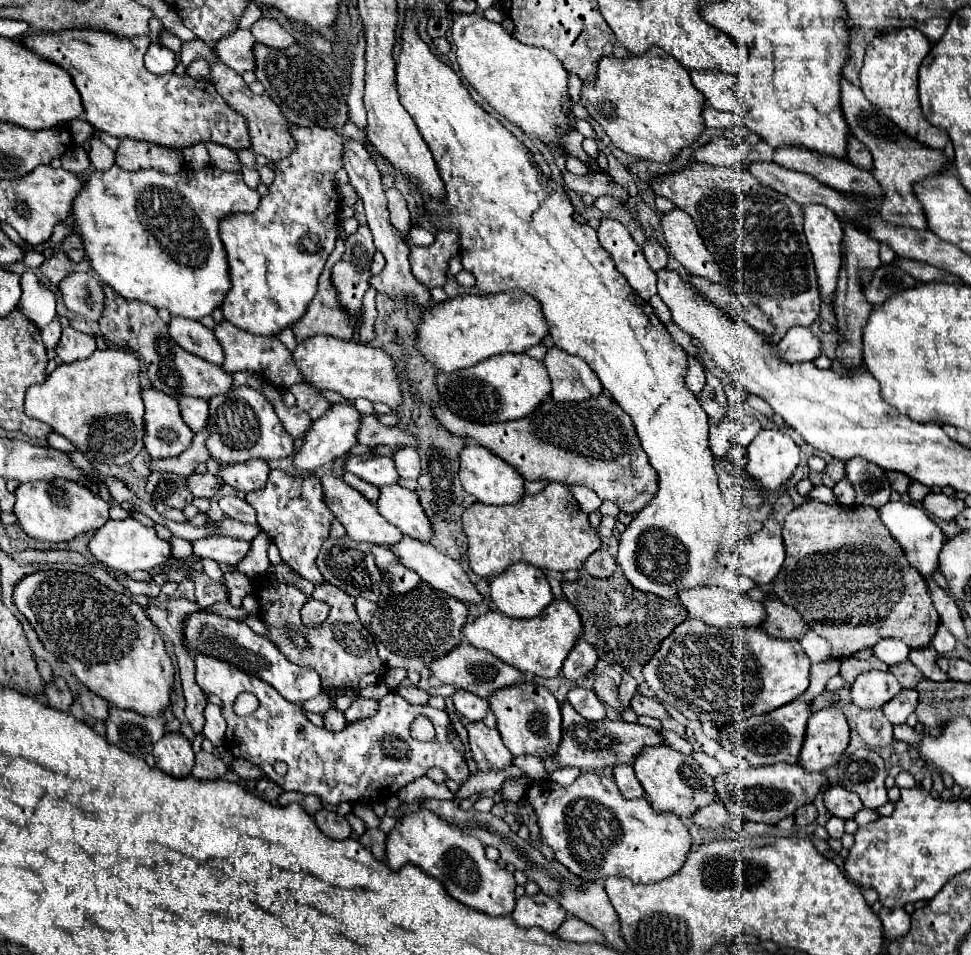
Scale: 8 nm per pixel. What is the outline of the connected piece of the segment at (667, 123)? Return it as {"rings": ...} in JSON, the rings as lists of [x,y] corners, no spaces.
{"rings":[[[657,46],[643,56],[625,60],[603,58],[597,82],[583,86],[581,104],[603,126],[617,148],[663,164],[673,162],[703,132],[703,94],[691,84],[689,72]]]}

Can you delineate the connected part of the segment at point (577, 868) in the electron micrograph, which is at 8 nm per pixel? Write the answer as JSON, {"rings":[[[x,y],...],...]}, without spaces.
{"rings":[[[581,774],[571,786],[559,786],[551,780],[535,782],[527,788],[527,796],[537,814],[541,842],[551,846],[555,860],[561,862],[571,874],[591,882],[603,882],[609,876],[621,876],[633,880],[635,884],[653,884],[679,872],[687,860],[687,852],[691,850],[691,834],[679,816],[653,812],[651,804],[645,798],[623,798],[615,780],[601,774]]]}

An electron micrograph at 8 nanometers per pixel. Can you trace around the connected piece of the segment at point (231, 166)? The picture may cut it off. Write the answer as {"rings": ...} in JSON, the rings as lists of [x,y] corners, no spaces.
{"rings":[[[209,142],[209,144],[207,144],[207,152],[209,152],[209,156],[211,156],[211,164],[213,164],[213,166],[223,168],[223,170],[241,172],[241,162],[239,162],[235,150],[231,150],[231,148],[227,148],[227,146],[219,146],[219,144]]]}

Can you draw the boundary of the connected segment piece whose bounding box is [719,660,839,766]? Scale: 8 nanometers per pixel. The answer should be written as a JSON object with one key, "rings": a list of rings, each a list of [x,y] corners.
{"rings":[[[837,660],[813,664],[811,666],[811,684],[795,702],[789,702],[789,704],[785,704],[785,706],[781,706],[773,712],[753,716],[749,720],[725,726],[721,730],[721,738],[719,738],[721,746],[725,750],[745,754],[751,762],[759,762],[759,766],[769,766],[769,764],[777,764],[777,762],[797,764],[799,762],[799,752],[801,752],[801,746],[803,746],[803,740],[805,740],[805,726],[807,726],[809,716],[811,716],[811,702],[813,702],[815,696],[819,696],[825,690],[825,684],[837,672],[839,672],[839,662]]]}

